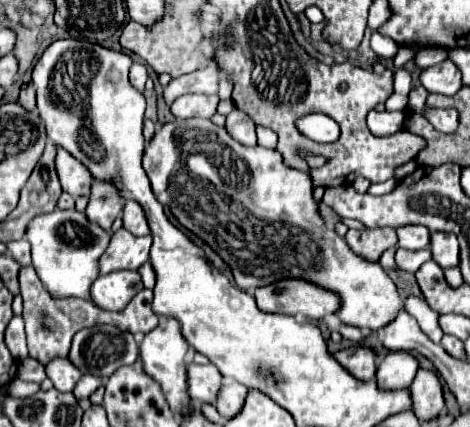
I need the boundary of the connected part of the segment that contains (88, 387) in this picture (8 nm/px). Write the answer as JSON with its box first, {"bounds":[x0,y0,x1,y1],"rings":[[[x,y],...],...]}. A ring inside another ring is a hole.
{"bounds":[73,374,101,400],"rings":[[[85,374],[79,382],[77,382],[77,386],[75,386],[75,390],[73,390],[73,394],[75,394],[75,398],[77,400],[81,400],[81,398],[89,398],[95,390],[97,390],[97,386],[101,386],[101,378],[97,378],[97,376],[93,376],[93,374]]]}

